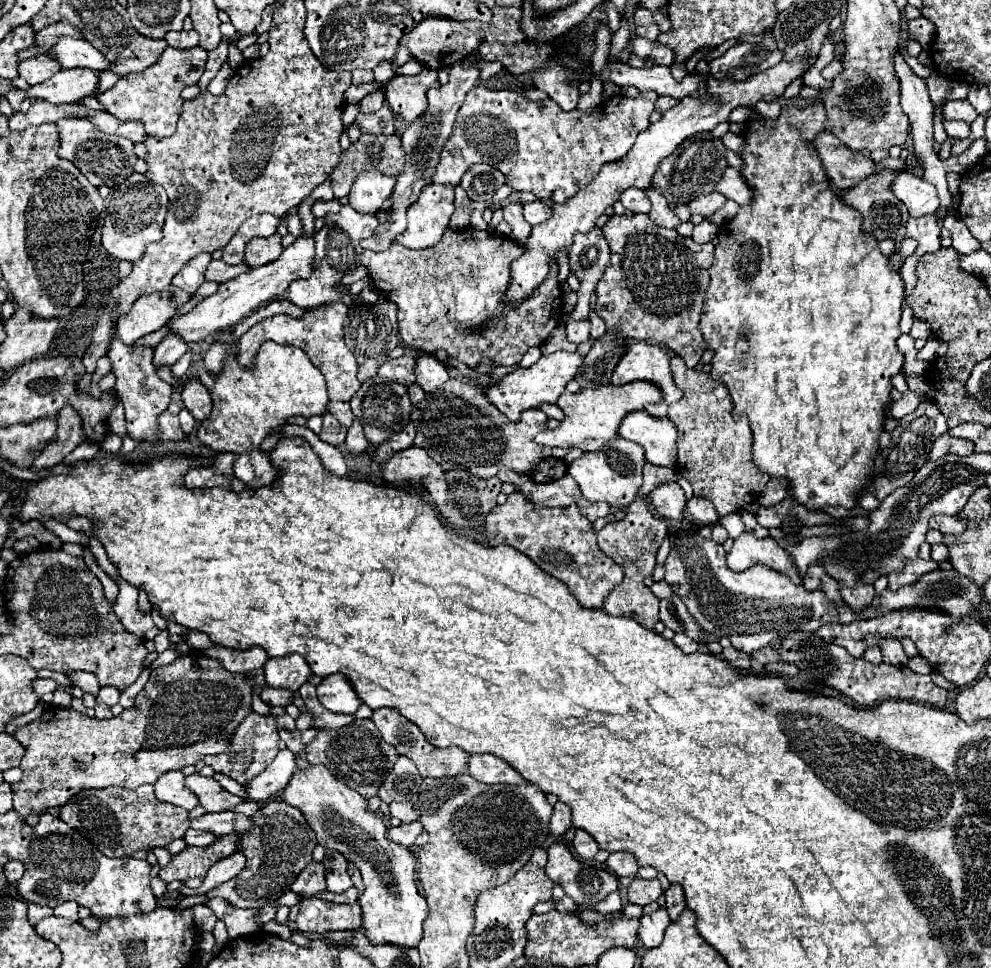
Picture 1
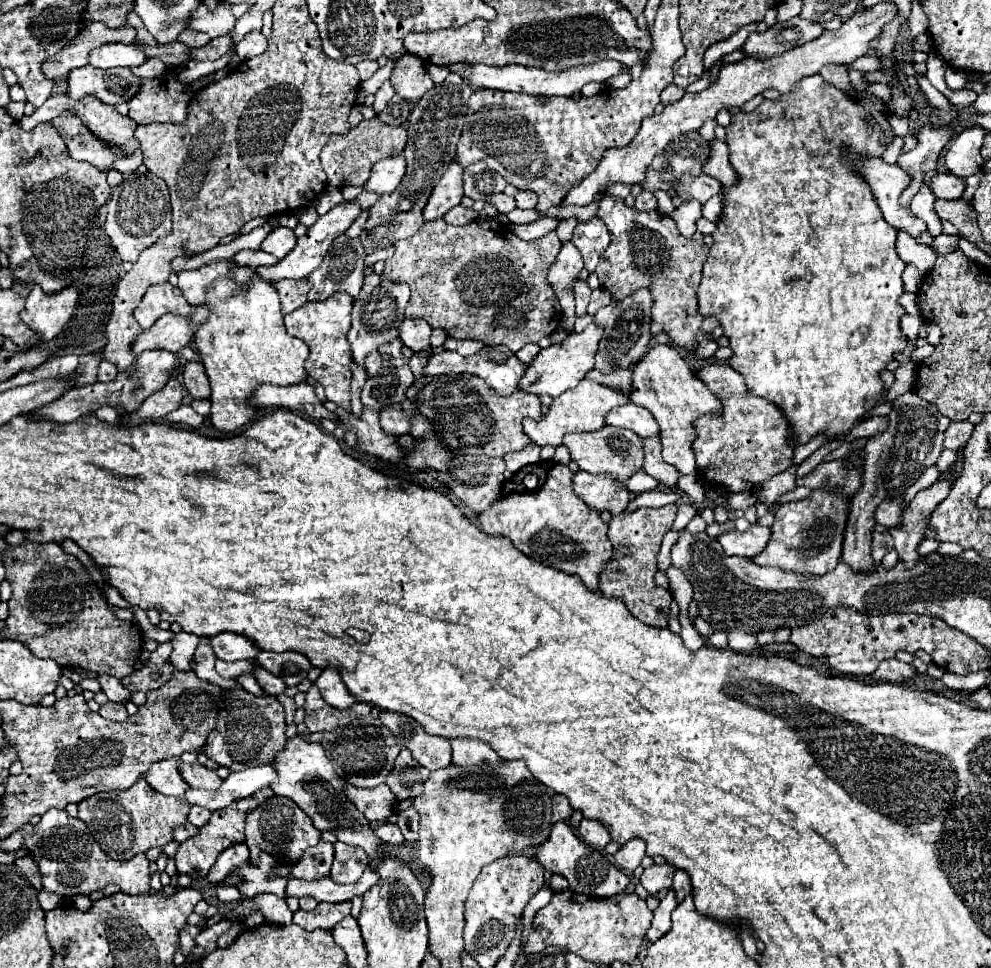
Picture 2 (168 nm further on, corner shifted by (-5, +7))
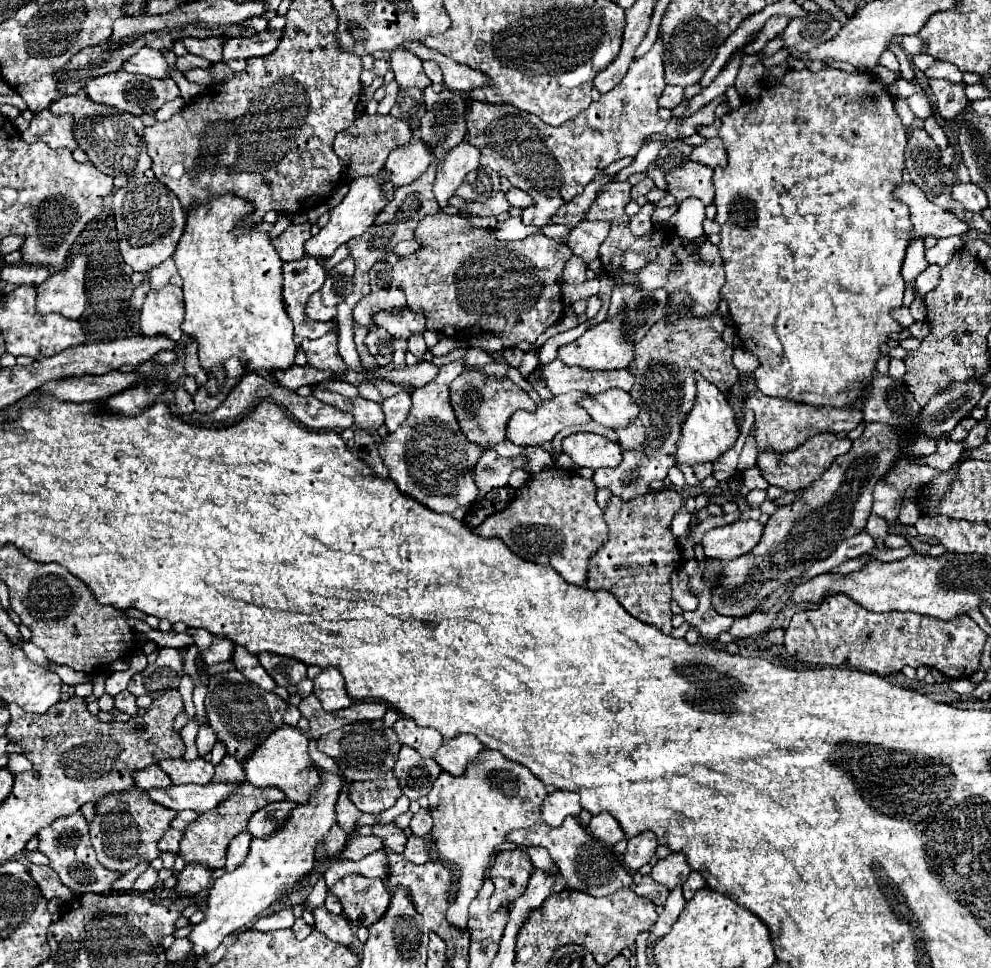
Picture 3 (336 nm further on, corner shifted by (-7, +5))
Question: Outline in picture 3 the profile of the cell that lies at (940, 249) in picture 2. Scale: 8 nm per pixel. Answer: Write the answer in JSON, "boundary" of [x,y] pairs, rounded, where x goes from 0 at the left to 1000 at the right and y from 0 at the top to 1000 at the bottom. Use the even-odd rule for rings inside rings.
{"boundary":[[[937,274],[923,289],[925,295],[925,309],[931,310],[935,302],[941,300],[948,292],[950,276]]]}

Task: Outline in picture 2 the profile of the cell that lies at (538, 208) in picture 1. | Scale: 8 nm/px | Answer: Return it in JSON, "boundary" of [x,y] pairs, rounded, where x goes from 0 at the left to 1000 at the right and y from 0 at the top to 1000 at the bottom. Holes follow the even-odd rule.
{"boundary":[[[524,196],[518,205],[520,205],[522,215],[540,215],[540,211],[542,211],[542,200],[540,200],[540,198]]]}

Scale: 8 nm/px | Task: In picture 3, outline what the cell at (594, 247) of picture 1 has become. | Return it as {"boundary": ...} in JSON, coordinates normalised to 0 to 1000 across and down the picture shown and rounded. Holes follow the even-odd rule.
{"boundary":[[[588,227],[580,236],[576,236],[574,244],[574,256],[578,258],[580,264],[588,267],[590,273],[598,271],[604,267],[604,254],[615,242],[615,231],[613,229],[594,229]]]}

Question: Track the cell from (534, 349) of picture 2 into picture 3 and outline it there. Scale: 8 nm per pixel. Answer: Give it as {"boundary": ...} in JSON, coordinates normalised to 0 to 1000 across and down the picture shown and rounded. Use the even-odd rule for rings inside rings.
{"boundary":[[[530,364],[530,368],[528,368],[528,376],[524,378],[526,388],[530,390],[530,384],[538,384],[542,378],[544,378],[544,366],[542,366],[542,364]]]}

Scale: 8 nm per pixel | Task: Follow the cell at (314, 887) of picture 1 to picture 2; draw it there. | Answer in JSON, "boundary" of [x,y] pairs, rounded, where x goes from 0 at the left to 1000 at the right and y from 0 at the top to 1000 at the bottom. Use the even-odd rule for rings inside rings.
{"boundary":[[[322,868],[320,874],[312,876],[312,880],[308,880],[304,884],[304,888],[298,893],[294,905],[302,907],[302,909],[320,909],[320,907],[332,905],[332,899],[336,893],[336,882],[338,882],[336,872]]]}

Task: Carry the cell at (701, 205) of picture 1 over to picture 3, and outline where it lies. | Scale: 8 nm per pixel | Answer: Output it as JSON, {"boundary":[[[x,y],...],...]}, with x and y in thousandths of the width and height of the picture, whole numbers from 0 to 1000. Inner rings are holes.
{"boundary":[[[703,167],[683,171],[673,180],[675,198],[689,209],[693,205],[705,205],[711,213],[719,209],[719,176]]]}

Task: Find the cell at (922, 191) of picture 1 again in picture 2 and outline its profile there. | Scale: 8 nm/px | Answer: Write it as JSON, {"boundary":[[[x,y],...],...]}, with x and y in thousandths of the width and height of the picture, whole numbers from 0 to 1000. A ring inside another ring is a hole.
{"boundary":[[[948,178],[941,184],[941,200],[946,205],[954,205],[954,207],[968,207],[974,198],[974,188],[968,182],[962,182],[958,178]]]}

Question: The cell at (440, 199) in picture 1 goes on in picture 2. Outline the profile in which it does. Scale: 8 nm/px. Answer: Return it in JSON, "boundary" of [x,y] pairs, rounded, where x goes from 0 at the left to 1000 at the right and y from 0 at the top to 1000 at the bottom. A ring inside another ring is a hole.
{"boundary":[[[455,167],[451,178],[445,182],[445,186],[439,190],[433,209],[429,213],[429,227],[447,225],[451,217],[461,213],[467,205],[467,174],[463,167]]]}

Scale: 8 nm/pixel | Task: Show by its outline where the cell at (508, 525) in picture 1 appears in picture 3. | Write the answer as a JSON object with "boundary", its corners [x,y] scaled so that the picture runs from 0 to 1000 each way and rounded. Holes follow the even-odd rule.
{"boundary":[[[556,481],[534,492],[510,527],[495,531],[477,548],[483,554],[504,554],[522,574],[558,585],[572,601],[590,605],[594,579],[615,556],[613,539],[608,527],[602,523],[600,510],[602,502],[598,496],[584,494],[578,486]]]}

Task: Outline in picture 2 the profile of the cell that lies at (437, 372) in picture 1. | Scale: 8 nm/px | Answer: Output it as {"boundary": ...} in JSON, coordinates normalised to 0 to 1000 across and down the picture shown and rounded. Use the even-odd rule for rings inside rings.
{"boundary":[[[409,329],[403,339],[403,349],[411,360],[415,360],[417,364],[431,364],[435,368],[433,347],[435,347],[435,337],[429,331]]]}

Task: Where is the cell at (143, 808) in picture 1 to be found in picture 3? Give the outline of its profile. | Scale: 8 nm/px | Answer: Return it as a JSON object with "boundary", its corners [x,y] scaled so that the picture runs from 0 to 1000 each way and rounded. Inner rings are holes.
{"boundary":[[[134,814],[128,818],[116,818],[110,822],[104,822],[98,833],[98,841],[94,849],[90,851],[92,870],[98,880],[100,890],[118,901],[128,901],[136,897],[142,890],[152,890],[162,884],[158,872],[162,864],[171,857],[173,847],[179,843],[179,837],[169,837],[166,833],[160,833],[148,824],[148,816]]]}

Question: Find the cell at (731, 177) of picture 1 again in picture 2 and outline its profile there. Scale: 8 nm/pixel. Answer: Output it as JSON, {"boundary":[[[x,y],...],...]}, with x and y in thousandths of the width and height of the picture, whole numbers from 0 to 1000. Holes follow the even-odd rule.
{"boundary":[[[719,143],[717,145],[717,157],[713,167],[709,167],[709,178],[715,178],[717,182],[724,182],[724,186],[732,192],[738,194],[744,190],[744,180],[736,169],[736,157],[734,157],[734,149],[730,145]]]}

